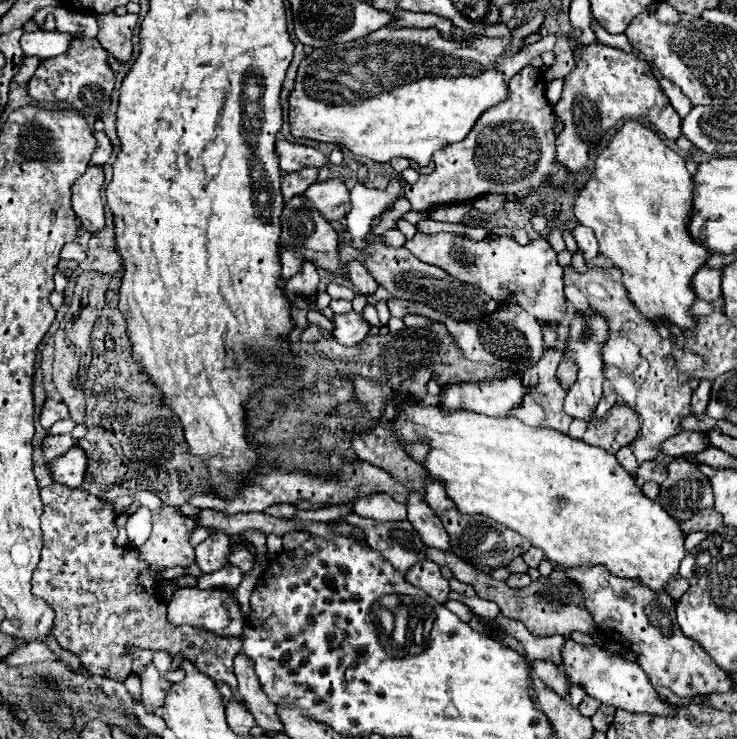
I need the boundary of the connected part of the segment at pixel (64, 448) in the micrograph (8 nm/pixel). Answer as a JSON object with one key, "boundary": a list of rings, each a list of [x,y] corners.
{"boundary":[[[60,434],[60,436],[46,436],[42,440],[42,456],[44,456],[44,462],[50,464],[54,458],[58,458],[60,454],[66,454],[70,448],[72,448],[74,438],[70,434]]]}

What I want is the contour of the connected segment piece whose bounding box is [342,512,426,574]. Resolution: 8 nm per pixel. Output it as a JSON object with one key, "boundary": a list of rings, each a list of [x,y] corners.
{"boundary":[[[356,512],[346,514],[342,520],[354,528],[360,528],[366,534],[368,546],[380,552],[400,574],[408,574],[416,562],[426,560],[426,546],[408,520],[378,522],[356,516]]]}

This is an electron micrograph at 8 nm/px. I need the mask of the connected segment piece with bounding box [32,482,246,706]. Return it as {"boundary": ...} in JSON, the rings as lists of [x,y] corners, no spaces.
{"boundary":[[[50,484],[40,490],[42,502],[44,502],[44,514],[42,514],[42,558],[34,570],[32,576],[32,594],[42,598],[54,612],[54,624],[52,634],[58,638],[62,648],[74,652],[84,668],[98,676],[108,676],[112,680],[124,682],[132,674],[132,650],[128,652],[126,646],[132,644],[132,648],[150,648],[150,650],[168,650],[172,654],[182,652],[190,662],[194,662],[206,676],[210,676],[216,682],[228,682],[232,688],[233,696],[238,702],[246,706],[238,692],[238,682],[234,676],[234,656],[242,648],[240,638],[224,638],[216,636],[206,630],[196,630],[188,626],[168,626],[166,620],[166,606],[156,596],[156,582],[154,574],[178,564],[192,564],[194,562],[194,548],[188,542],[190,530],[194,528],[194,522],[184,518],[176,508],[166,506],[162,512],[153,514],[152,534],[144,542],[142,548],[128,548],[126,552],[126,570],[124,570],[124,552],[120,546],[114,544],[119,529],[114,526],[114,518],[120,514],[114,512],[110,502],[104,502],[96,498],[94,494],[88,494],[86,490],[72,490],[64,484]]]}

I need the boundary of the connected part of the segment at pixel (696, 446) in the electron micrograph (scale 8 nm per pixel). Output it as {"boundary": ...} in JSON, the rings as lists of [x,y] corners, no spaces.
{"boundary":[[[682,430],[680,434],[668,438],[664,442],[662,452],[668,456],[686,456],[692,452],[702,452],[710,446],[708,432],[698,432],[698,430]]]}

